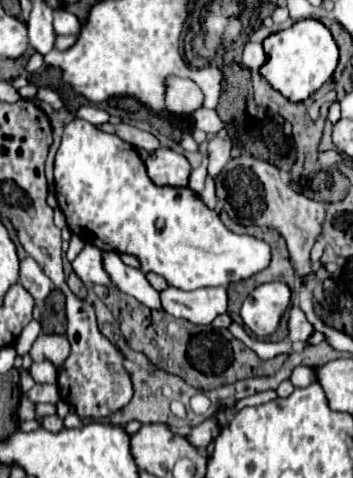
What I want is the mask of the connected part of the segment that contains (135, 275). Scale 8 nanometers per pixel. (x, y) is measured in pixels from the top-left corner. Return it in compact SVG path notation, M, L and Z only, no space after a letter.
M102 252L102 266L110 276L110 282L124 294L134 296L138 302L152 310L160 310L158 292L148 284L142 270L130 268L120 260L118 252Z

